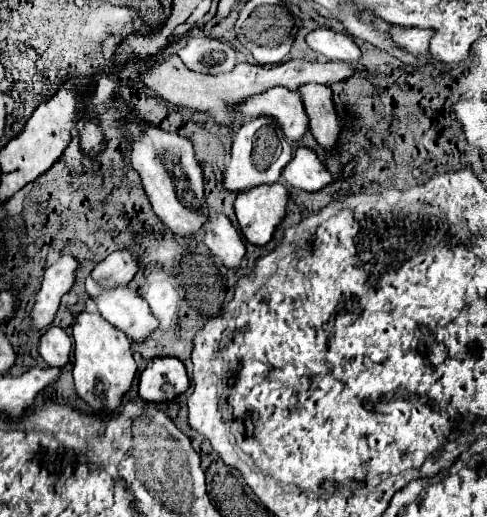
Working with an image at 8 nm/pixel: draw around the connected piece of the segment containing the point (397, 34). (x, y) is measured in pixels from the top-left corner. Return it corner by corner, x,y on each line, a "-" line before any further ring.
378,21
378,27
388,29
392,33
392,39
402,45
404,49
408,49
410,53
418,53
424,55
428,51
428,41
430,41
430,29
406,29
406,27
390,27
390,25
382,25
382,21

